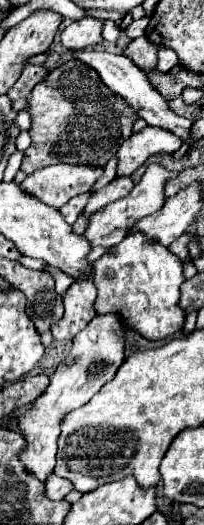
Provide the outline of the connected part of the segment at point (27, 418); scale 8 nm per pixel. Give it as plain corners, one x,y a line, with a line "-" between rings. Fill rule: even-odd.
113,312
113,314
95,316
85,326
85,330
81,330
75,336
75,342
65,362
57,366
55,374
51,374
51,384
45,388
45,392
39,396
39,400
33,402
33,408
17,420
27,440
27,452
23,452
25,468
29,468
29,472
33,472
41,482
45,482
45,478
53,472
53,466
55,466
59,422
63,414
83,406
101,390
105,382
109,382
115,376
119,364
125,360
127,334
129,330
125,328
125,322
121,320
119,314

